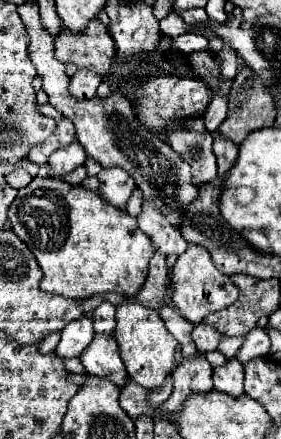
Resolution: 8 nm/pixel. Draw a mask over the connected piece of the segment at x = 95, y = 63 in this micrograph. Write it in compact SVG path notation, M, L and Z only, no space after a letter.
M97 18L91 20L83 32L67 32L67 28L63 28L55 36L55 56L61 62L73 62L77 68L91 66L101 76L109 72L113 54L115 42Z

